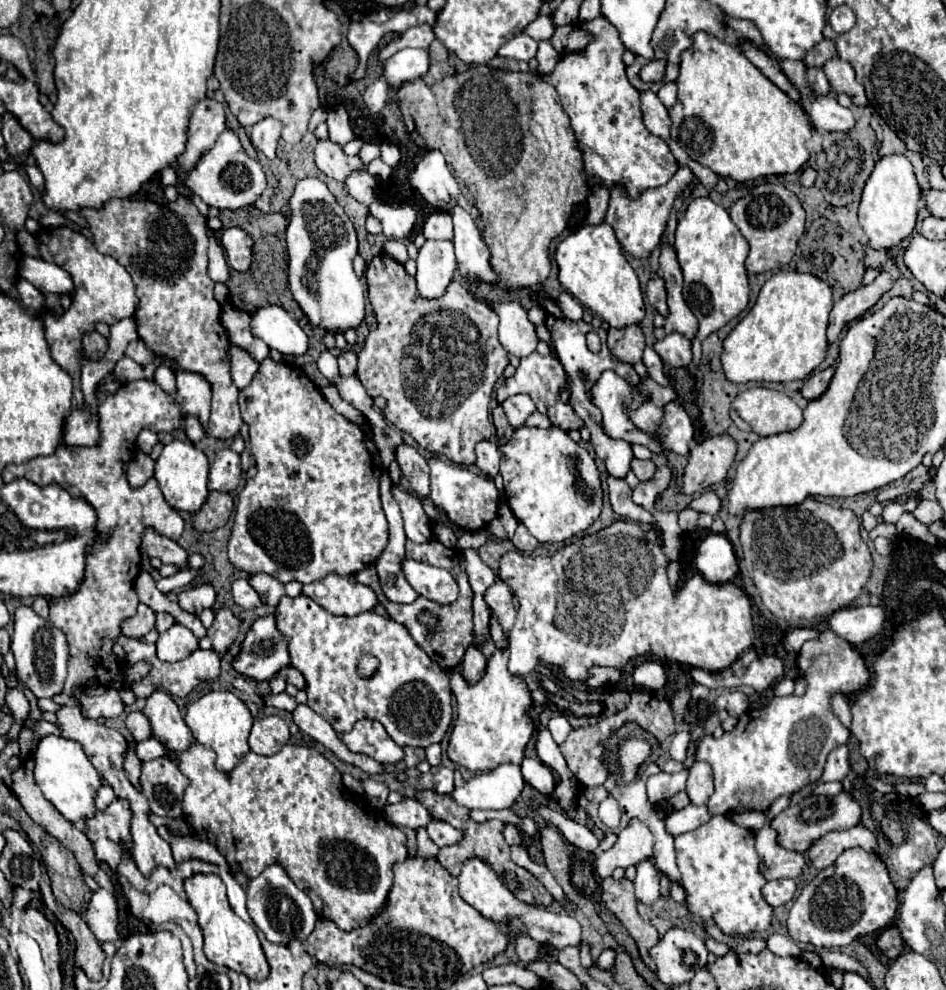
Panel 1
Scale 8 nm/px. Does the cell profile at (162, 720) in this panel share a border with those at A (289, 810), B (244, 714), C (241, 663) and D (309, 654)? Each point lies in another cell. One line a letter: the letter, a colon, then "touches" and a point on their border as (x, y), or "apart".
A: touches (182, 749)
B: touches (188, 727)
C: apart
D: apart

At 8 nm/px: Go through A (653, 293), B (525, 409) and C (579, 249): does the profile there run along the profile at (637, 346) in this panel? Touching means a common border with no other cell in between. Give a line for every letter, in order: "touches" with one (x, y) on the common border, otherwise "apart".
A: apart
B: apart
C: touches (624, 325)

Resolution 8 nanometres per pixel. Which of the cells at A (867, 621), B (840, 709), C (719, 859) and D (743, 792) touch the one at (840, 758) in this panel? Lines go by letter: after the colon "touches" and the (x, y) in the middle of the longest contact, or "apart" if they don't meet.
A: apart
B: apart
C: apart
D: touches (827, 756)

